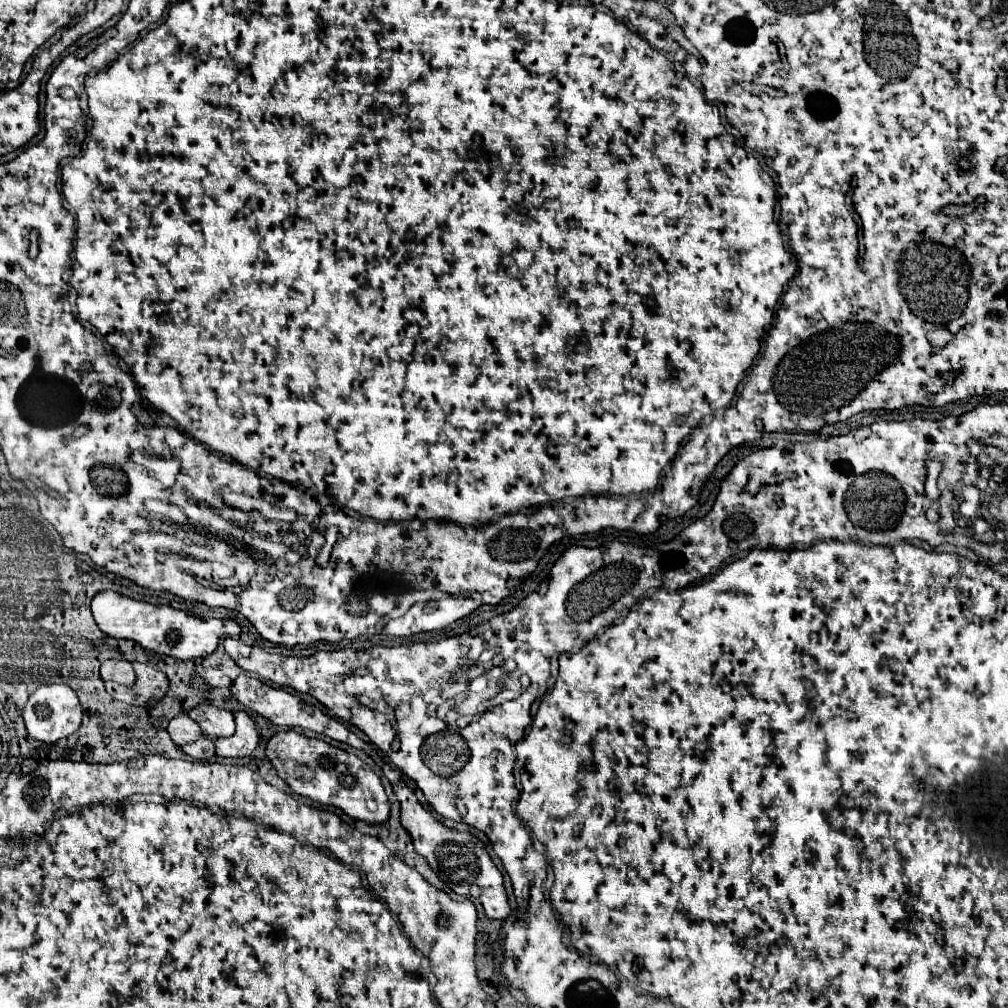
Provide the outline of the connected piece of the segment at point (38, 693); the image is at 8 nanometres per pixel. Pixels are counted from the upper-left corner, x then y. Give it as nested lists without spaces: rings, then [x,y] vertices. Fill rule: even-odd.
[[[49,684],[49,686],[37,688],[29,696],[27,706],[23,710],[23,720],[29,736],[45,744],[55,744],[57,740],[73,734],[81,726],[81,716],[83,712],[79,706],[79,698],[67,684]]]

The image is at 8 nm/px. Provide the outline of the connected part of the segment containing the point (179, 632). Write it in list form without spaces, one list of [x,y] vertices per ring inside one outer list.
[[[113,590],[99,592],[91,602],[93,618],[97,626],[113,636],[113,638],[127,638],[141,644],[147,650],[157,654],[167,654],[177,660],[193,660],[215,652],[219,640],[224,636],[239,635],[241,627],[233,620],[217,620],[217,618],[197,618],[185,614],[183,610],[175,610],[171,606],[155,606],[143,600],[133,600]]]

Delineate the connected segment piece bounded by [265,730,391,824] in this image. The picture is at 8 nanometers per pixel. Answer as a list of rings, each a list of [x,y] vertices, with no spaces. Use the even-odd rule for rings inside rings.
[[[295,730],[275,734],[267,742],[265,754],[275,766],[277,774],[289,784],[295,794],[307,796],[319,804],[341,808],[347,816],[369,824],[385,824],[385,820],[389,820],[391,804],[379,776],[355,754],[349,754],[323,740],[307,738]]]

